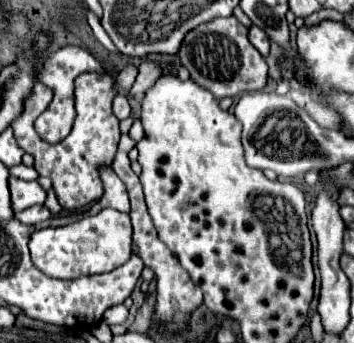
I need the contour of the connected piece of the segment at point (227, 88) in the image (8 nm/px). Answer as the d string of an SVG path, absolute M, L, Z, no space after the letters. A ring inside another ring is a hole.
M234 16L216 18L208 24L200 24L188 32L180 44L180 64L188 68L190 78L204 90L220 98L236 98L244 92L262 90L266 84L268 64L248 42L248 28L242 26Z

